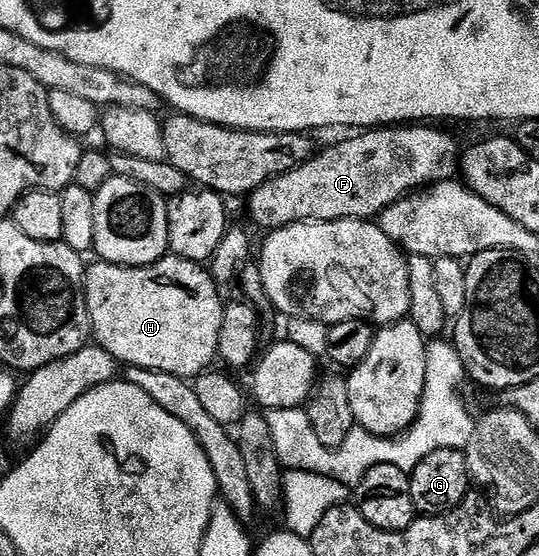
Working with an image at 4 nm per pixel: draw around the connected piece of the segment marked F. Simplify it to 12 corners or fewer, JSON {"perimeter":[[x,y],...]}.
{"perimeter":[[436,125],[318,149],[247,198],[264,228],[372,219],[454,177]]}

